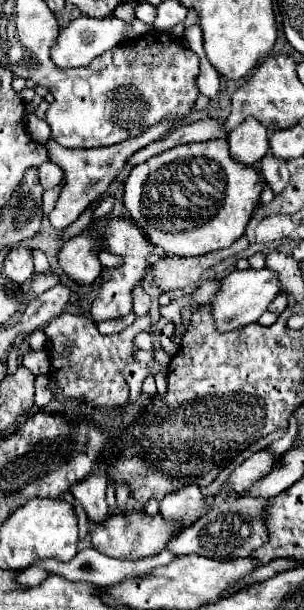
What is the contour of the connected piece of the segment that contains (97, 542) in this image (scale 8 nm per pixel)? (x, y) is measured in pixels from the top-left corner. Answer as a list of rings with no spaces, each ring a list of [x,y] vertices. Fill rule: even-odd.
[[[134,506],[134,510],[130,512],[116,512],[110,514],[104,522],[100,522],[92,532],[90,532],[90,542],[92,548],[110,556],[110,558],[118,558],[118,560],[140,560],[140,558],[148,558],[148,556],[156,556],[160,554],[166,544],[176,538],[176,534],[180,534],[180,530],[176,530],[176,522],[164,522],[164,516],[158,512],[156,516],[148,516],[144,512],[144,508]]]

